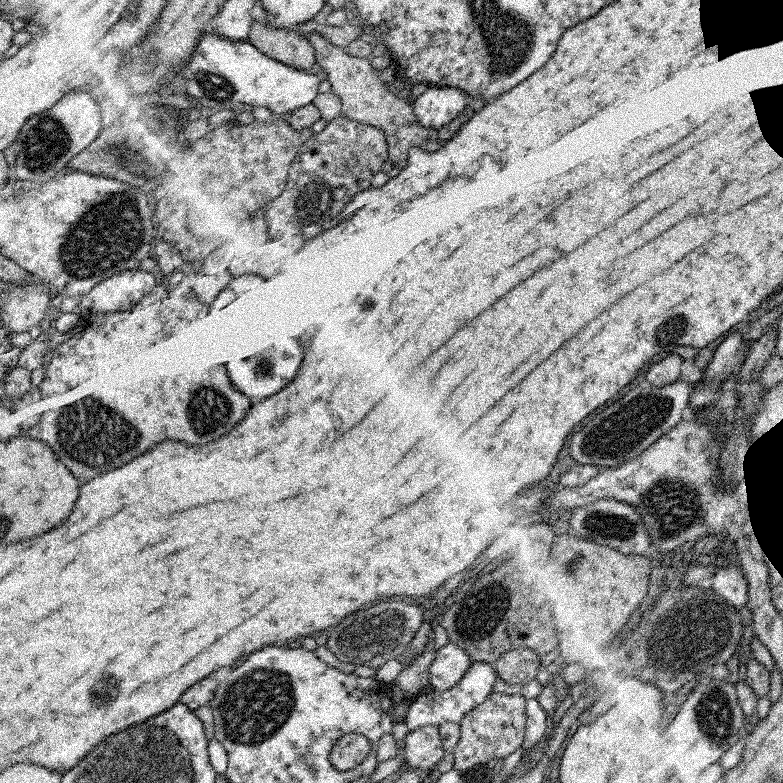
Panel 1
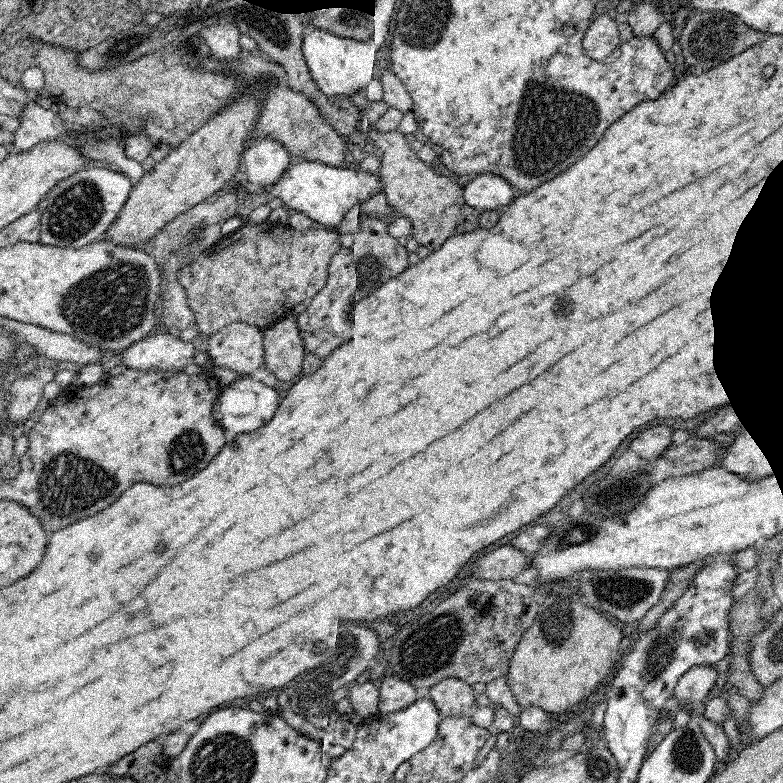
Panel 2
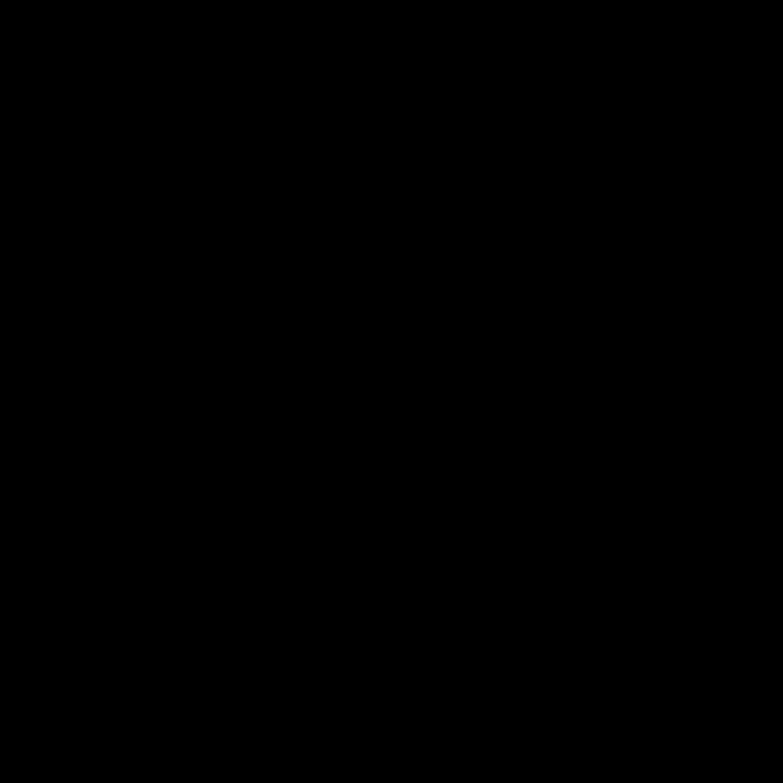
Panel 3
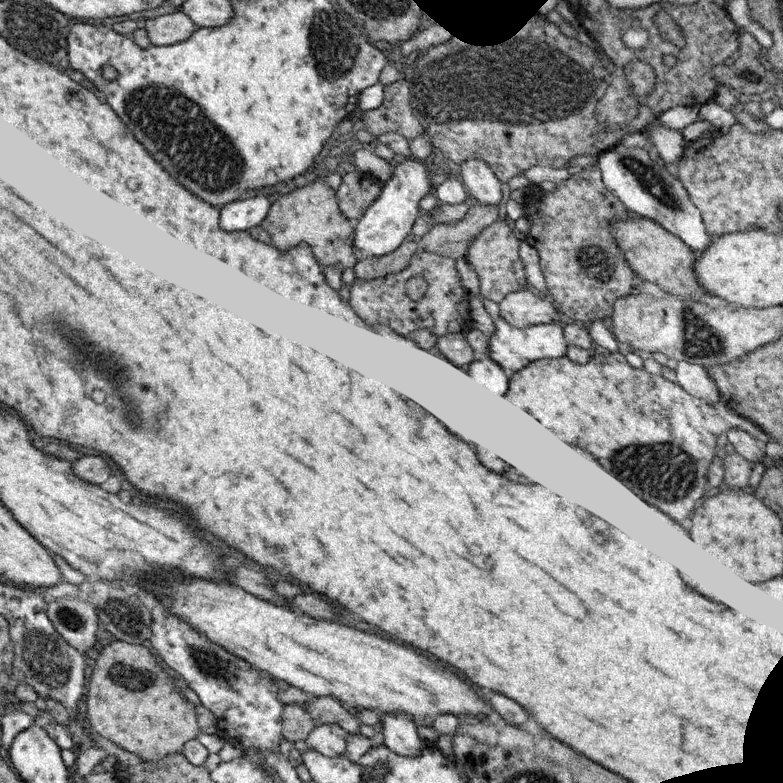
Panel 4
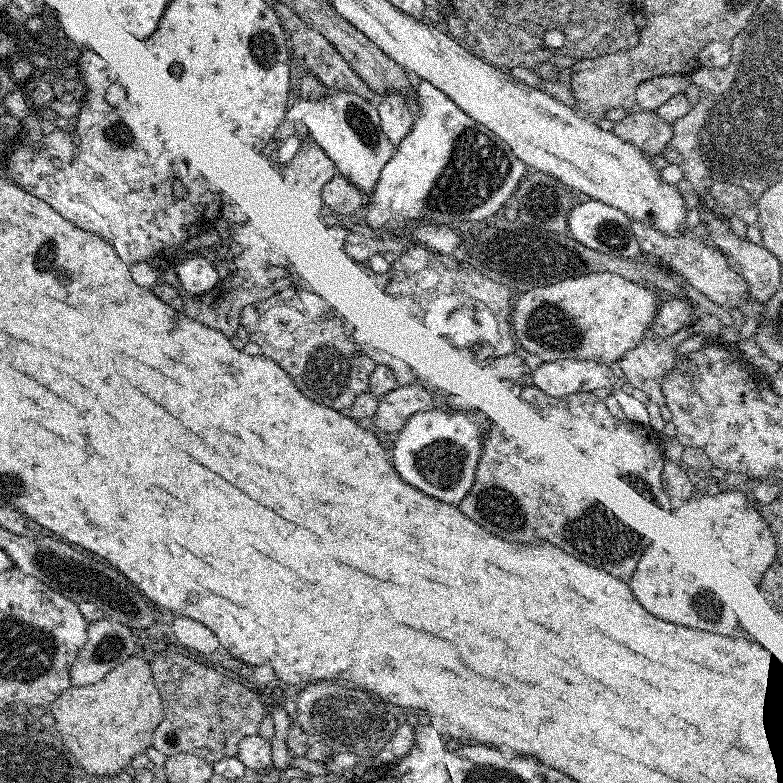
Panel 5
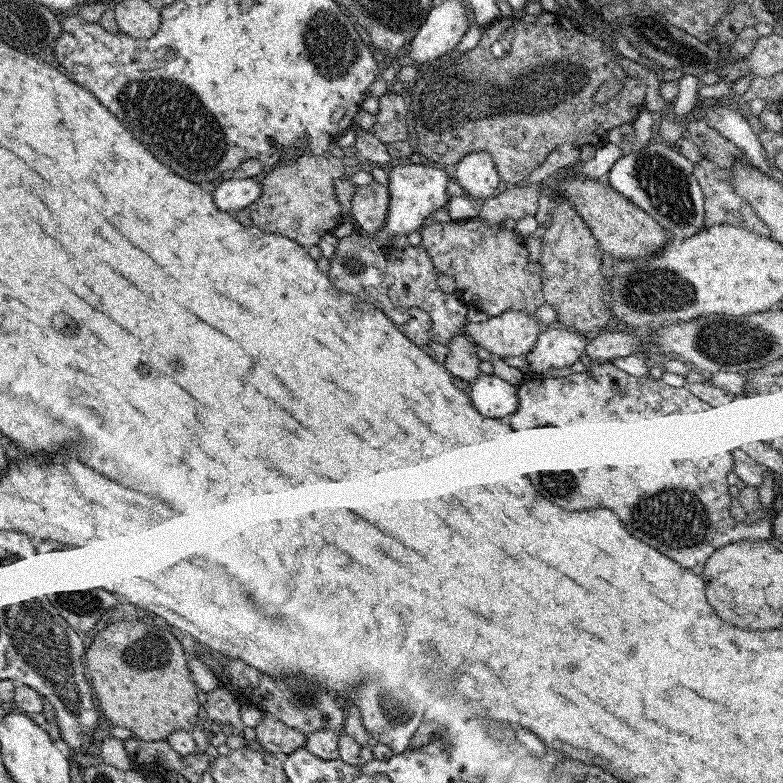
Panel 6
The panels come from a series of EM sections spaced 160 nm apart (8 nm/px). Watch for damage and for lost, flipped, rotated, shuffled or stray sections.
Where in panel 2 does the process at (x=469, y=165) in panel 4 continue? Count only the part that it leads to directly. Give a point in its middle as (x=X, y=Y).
(x=267, y=160)

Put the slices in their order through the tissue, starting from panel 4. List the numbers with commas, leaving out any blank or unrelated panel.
4, 6, 2, 1, 5

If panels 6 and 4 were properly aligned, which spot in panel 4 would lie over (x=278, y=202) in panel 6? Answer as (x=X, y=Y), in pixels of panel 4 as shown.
(x=293, y=213)

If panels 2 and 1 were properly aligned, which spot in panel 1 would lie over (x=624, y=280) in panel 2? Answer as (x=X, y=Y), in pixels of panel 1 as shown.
(x=619, y=207)

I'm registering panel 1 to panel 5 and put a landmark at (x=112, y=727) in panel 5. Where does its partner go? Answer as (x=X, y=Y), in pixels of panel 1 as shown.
(x=585, y=599)

